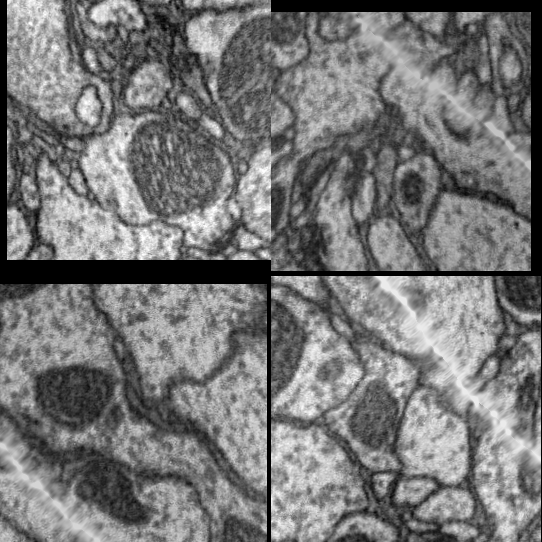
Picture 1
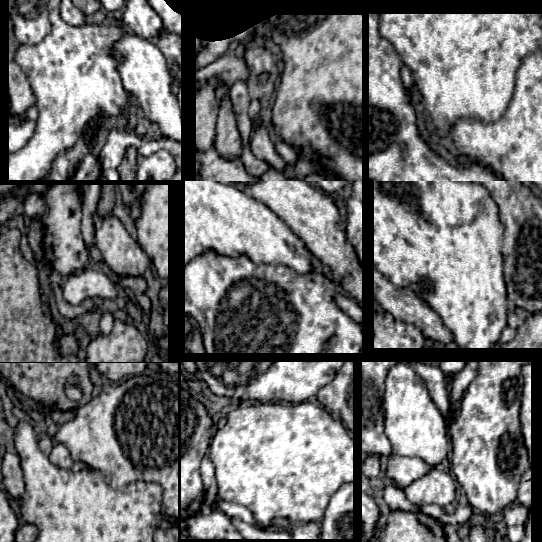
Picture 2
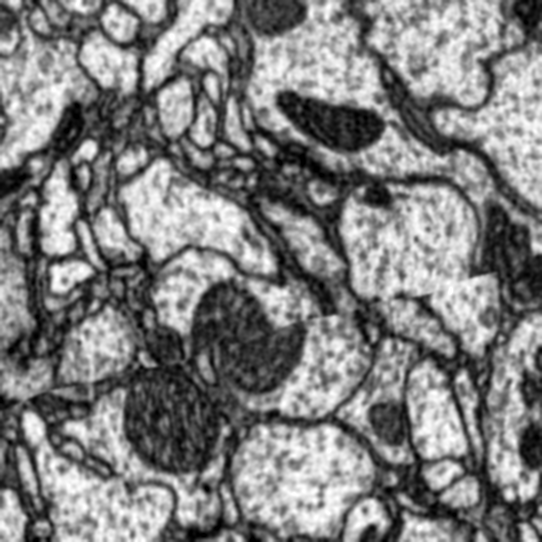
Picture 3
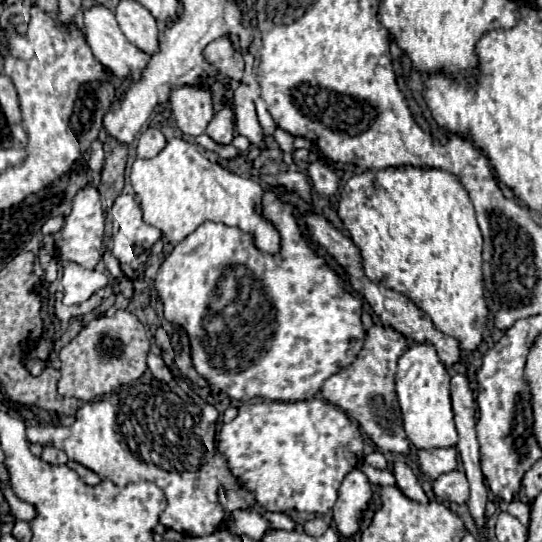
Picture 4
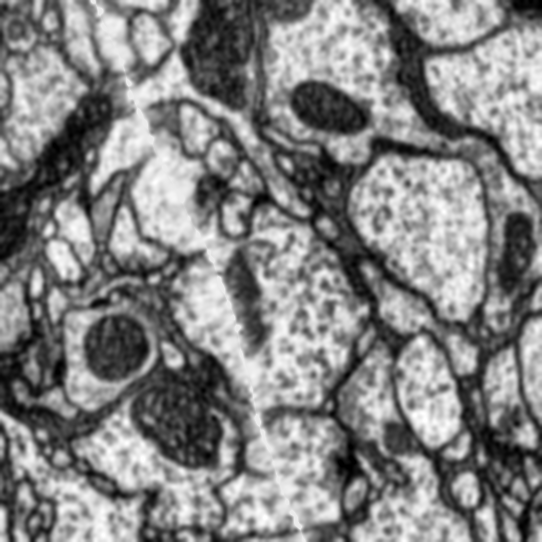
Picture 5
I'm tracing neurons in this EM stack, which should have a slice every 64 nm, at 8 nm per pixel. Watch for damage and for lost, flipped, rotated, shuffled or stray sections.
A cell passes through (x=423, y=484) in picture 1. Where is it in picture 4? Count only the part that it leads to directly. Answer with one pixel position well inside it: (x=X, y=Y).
(x=431, y=463)

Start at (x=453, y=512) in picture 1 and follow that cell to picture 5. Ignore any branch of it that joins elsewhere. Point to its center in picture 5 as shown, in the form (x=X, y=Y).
(x=465, y=488)

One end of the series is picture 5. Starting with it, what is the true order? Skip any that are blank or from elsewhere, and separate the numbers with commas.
5, 4, 3, 2, 1

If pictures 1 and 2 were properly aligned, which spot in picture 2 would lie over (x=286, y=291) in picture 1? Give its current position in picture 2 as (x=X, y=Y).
(x=281, y=270)

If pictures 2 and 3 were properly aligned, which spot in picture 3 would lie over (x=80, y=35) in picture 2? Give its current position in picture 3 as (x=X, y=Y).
(x=54, y=44)

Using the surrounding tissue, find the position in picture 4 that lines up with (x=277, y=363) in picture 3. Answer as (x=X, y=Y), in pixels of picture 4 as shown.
(x=256, y=349)

